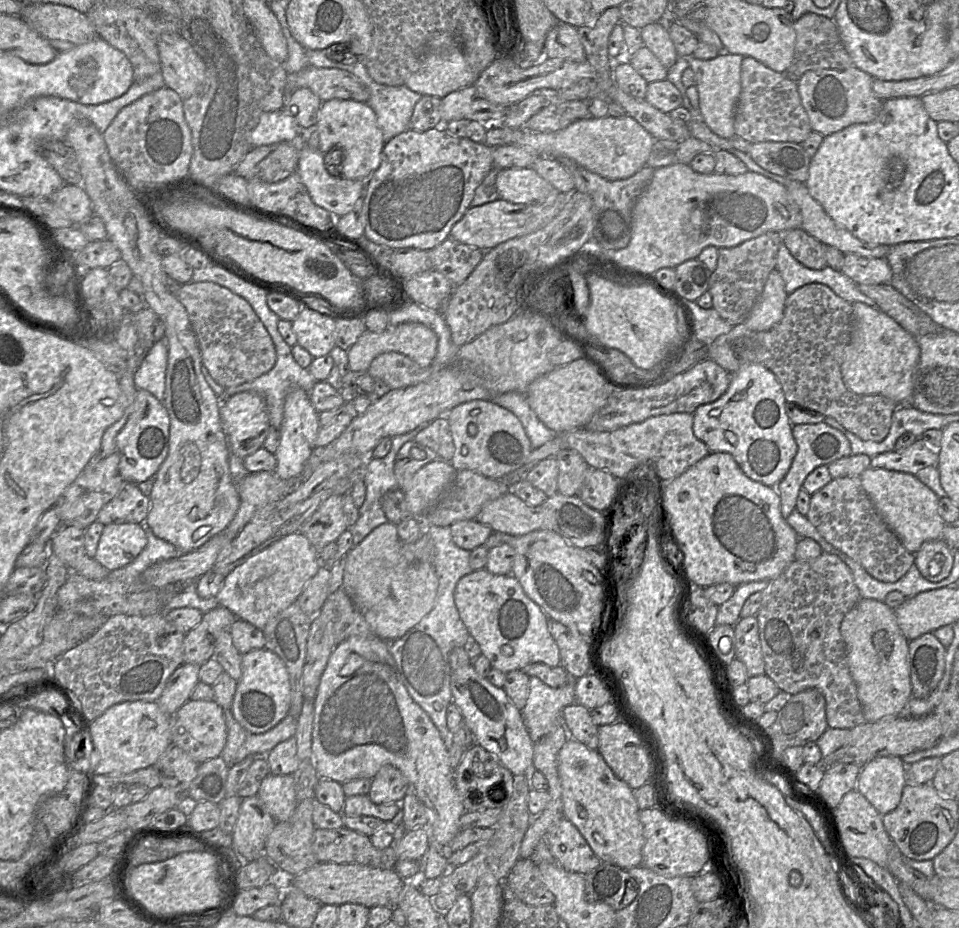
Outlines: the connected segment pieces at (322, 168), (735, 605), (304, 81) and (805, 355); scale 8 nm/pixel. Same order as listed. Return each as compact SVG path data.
M305 146L299 153L296 173L307 188L312 201L331 213L333 217L340 218L349 213L358 199L364 198L366 180L350 180L341 176L333 176L325 160L325 154L318 148Z
M758 580L736 586L732 596L719 606L715 625L734 626L741 618L740 612L747 598L755 592L763 591L769 582L770 580Z
M308 64L300 71L288 74L285 93L298 88L308 88L321 101L341 99L366 103L369 99L369 91L358 77L336 68L317 68Z
M811 283L788 295L781 321L767 331L751 331L744 324L719 336L708 347L708 358L729 373L736 372L745 364L760 364L770 370L782 386L786 402L798 404L809 410L835 419L846 430L863 441L881 442L889 433L891 417L898 404L882 395L857 395L844 385L841 363L852 332L852 303L837 296L828 286Z

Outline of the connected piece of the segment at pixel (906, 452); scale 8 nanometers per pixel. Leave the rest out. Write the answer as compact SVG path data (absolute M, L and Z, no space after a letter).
M917 439L903 450L885 452L871 458L870 468L886 469L916 475L926 467L937 467L938 449L930 448L923 440Z

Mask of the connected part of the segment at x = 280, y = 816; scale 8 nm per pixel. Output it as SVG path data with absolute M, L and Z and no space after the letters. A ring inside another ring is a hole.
M269 773L262 780L257 796L276 822L289 820L297 806L293 775Z

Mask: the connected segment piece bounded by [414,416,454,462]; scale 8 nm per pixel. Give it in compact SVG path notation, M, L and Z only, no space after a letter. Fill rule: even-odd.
M439 416L421 429L414 441L433 450L439 459L451 461L454 444L446 416Z

